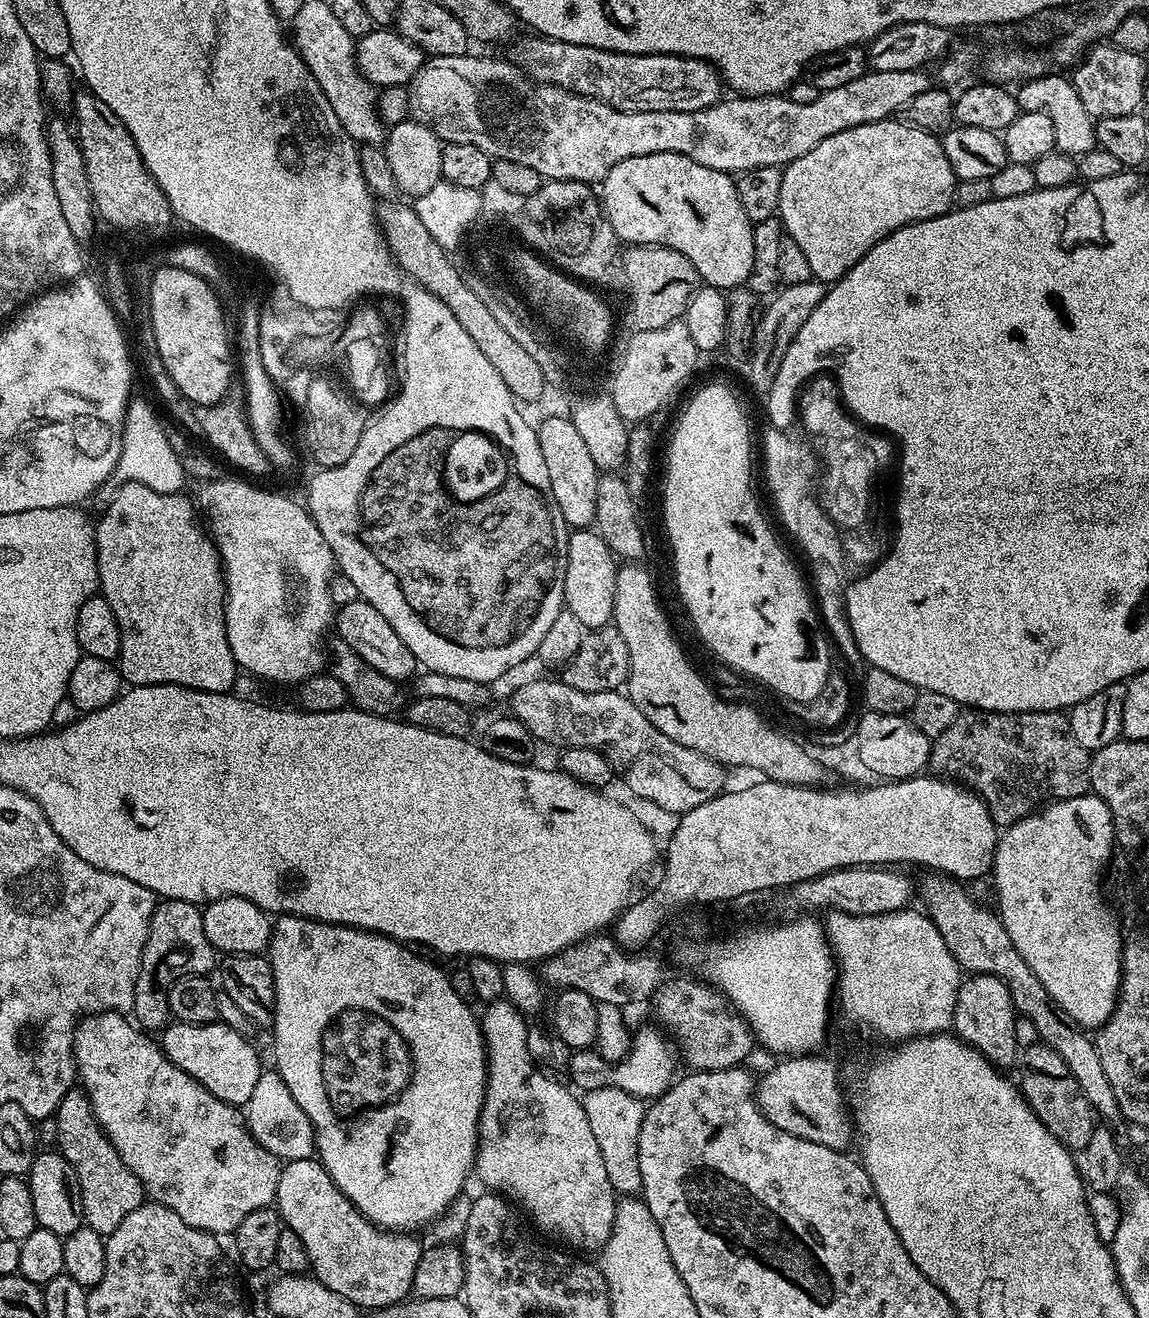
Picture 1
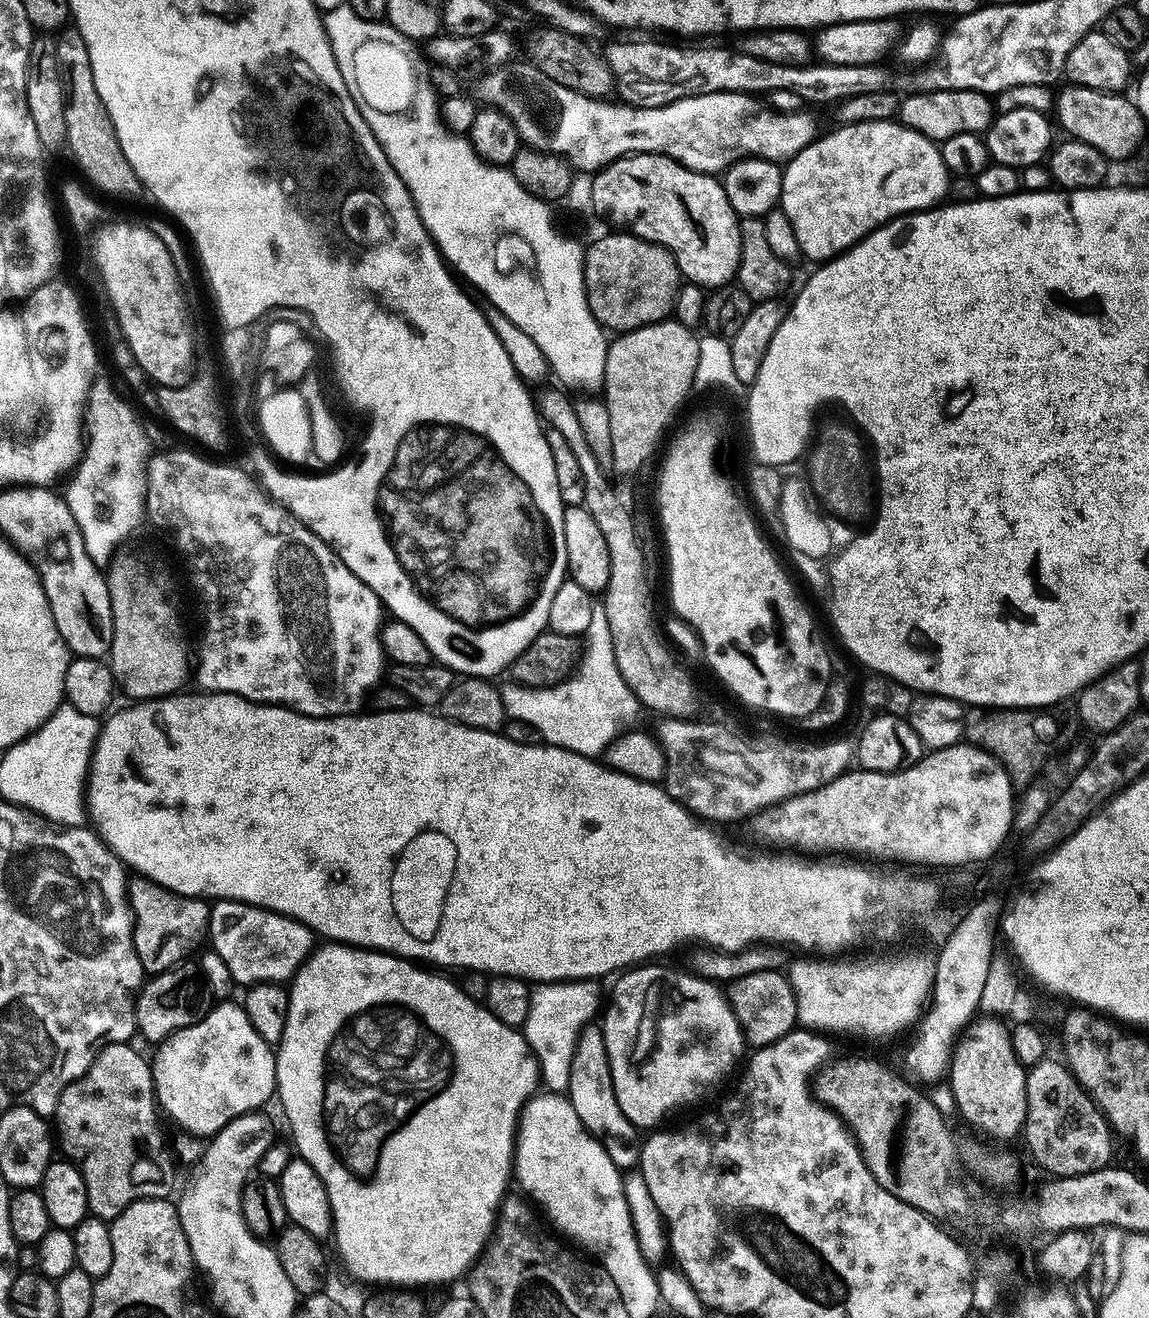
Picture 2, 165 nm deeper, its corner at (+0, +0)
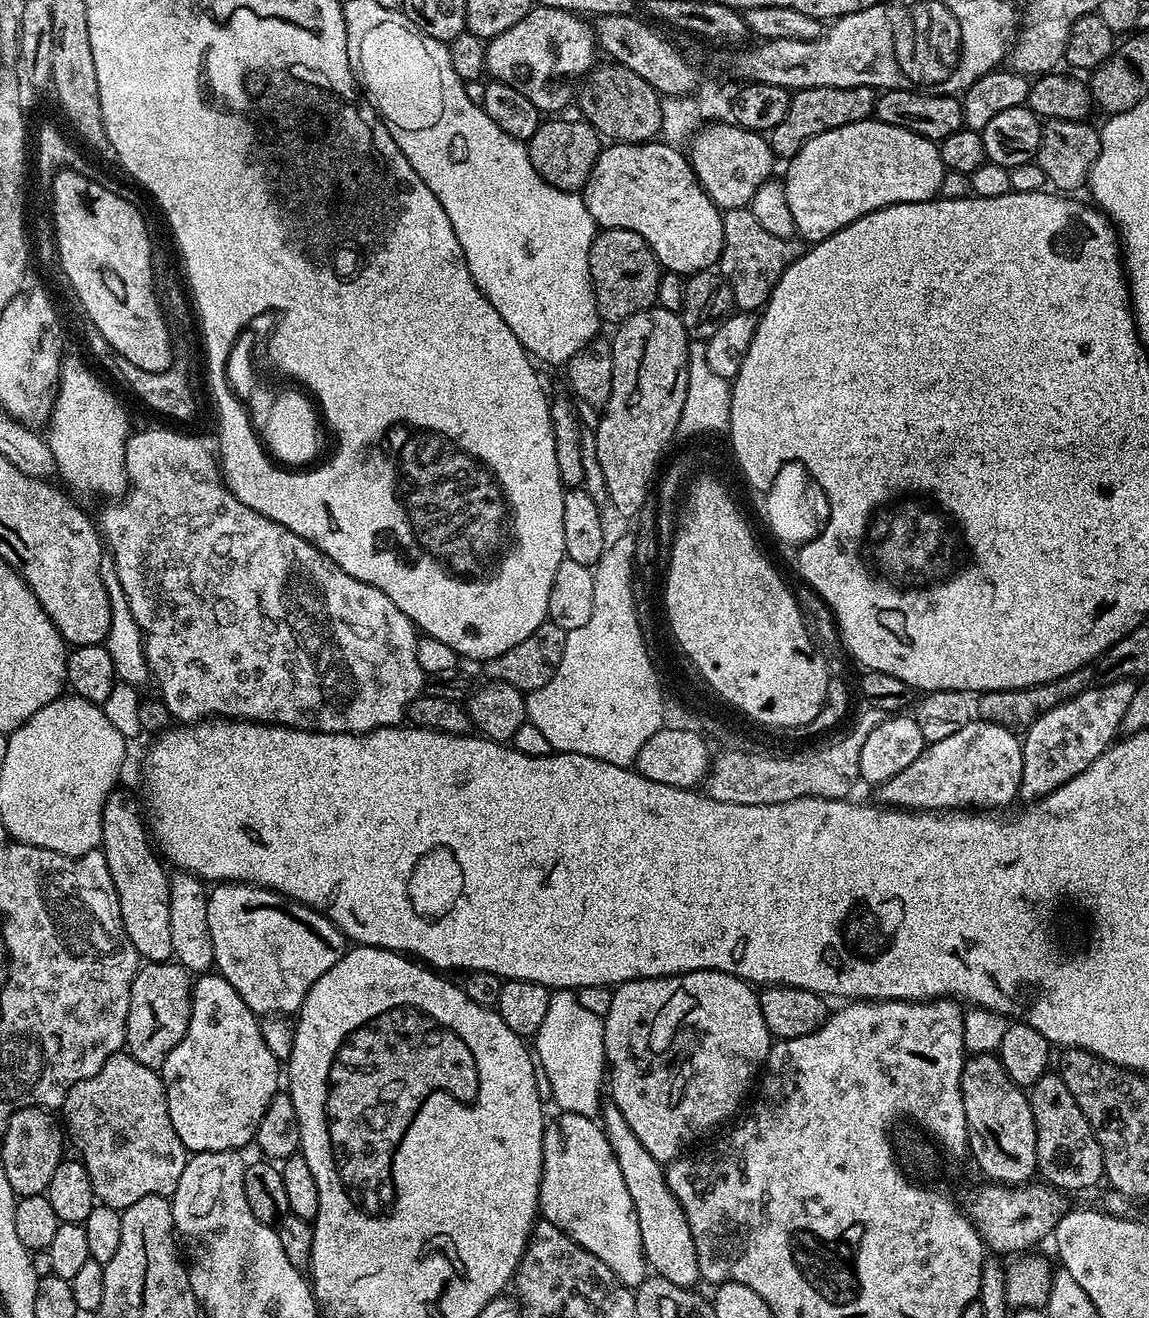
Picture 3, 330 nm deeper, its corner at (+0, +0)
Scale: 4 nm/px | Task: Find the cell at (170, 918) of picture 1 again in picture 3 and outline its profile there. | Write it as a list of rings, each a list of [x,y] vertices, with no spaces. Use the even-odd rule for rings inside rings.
[[[113,790],[102,806],[100,848],[106,858],[110,878],[114,878],[120,899],[120,917],[130,942],[145,961],[168,962],[173,959],[168,905],[170,876],[167,871],[164,873],[165,865],[154,851],[149,829],[142,817],[141,805],[139,808],[126,793],[120,791]]]

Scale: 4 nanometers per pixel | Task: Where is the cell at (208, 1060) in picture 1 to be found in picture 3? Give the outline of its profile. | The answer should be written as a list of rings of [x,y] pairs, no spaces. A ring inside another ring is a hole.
[[[204,974],[192,985],[190,1026],[182,1042],[170,1050],[162,1069],[162,1079],[170,1122],[174,1122],[174,1130],[178,1130],[178,1138],[182,1138],[189,1153],[235,1152],[255,1141],[266,1110],[277,1099],[276,1087],[282,1084],[282,1064],[270,1054],[266,1042],[262,1042],[257,1013],[242,1002],[238,990],[234,990],[224,976]]]

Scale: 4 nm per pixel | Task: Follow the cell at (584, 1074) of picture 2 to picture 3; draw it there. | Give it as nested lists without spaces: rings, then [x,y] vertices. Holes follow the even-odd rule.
[[[608,1102],[603,1105],[600,1124],[618,1161],[631,1201],[634,1202],[645,1261],[657,1275],[670,1283],[680,1287],[693,1287],[694,1282],[701,1277],[697,1248],[694,1246],[693,1235],[690,1234],[689,1223],[686,1222],[685,1212],[667,1184],[667,1173],[661,1161],[647,1153],[616,1104]]]

